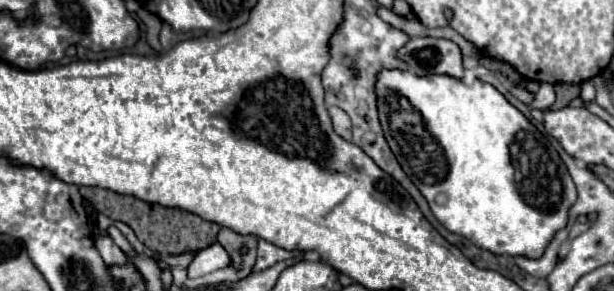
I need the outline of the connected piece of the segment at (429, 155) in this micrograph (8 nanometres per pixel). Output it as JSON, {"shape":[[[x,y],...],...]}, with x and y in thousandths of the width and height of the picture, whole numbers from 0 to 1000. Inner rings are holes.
{"shape":[[[624,234],[621,247],[614,247],[614,275],[611,275],[611,330],[614,330],[614,385],[617,385],[617,426],[624,440],[624,467],[637,509],[637,522],[643,529],[647,557],[653,564],[656,591],[666,605],[666,619],[682,646],[682,660],[692,674],[692,687],[699,694],[699,715],[705,729],[705,742],[738,804],[748,804],[761,825],[767,825],[770,838],[777,838],[780,852],[790,852],[803,873],[829,873],[829,880],[862,880],[862,887],[878,887],[888,859],[888,845],[894,838],[894,825],[901,818],[901,804],[907,790],[914,790],[923,770],[923,729],[927,708],[936,694],[940,660],[936,646],[891,646],[891,667],[884,667],[884,701],[878,701],[875,680],[868,680],[868,701],[858,701],[855,680],[842,660],[839,619],[836,619],[836,564],[832,564],[832,536],[829,536],[829,495],[839,467],[839,454],[845,447],[871,447],[871,433],[796,282],[787,275],[770,275],[767,289],[757,289],[751,268],[741,261],[679,261],[676,247],[666,241],[653,241],[653,234]]]}

